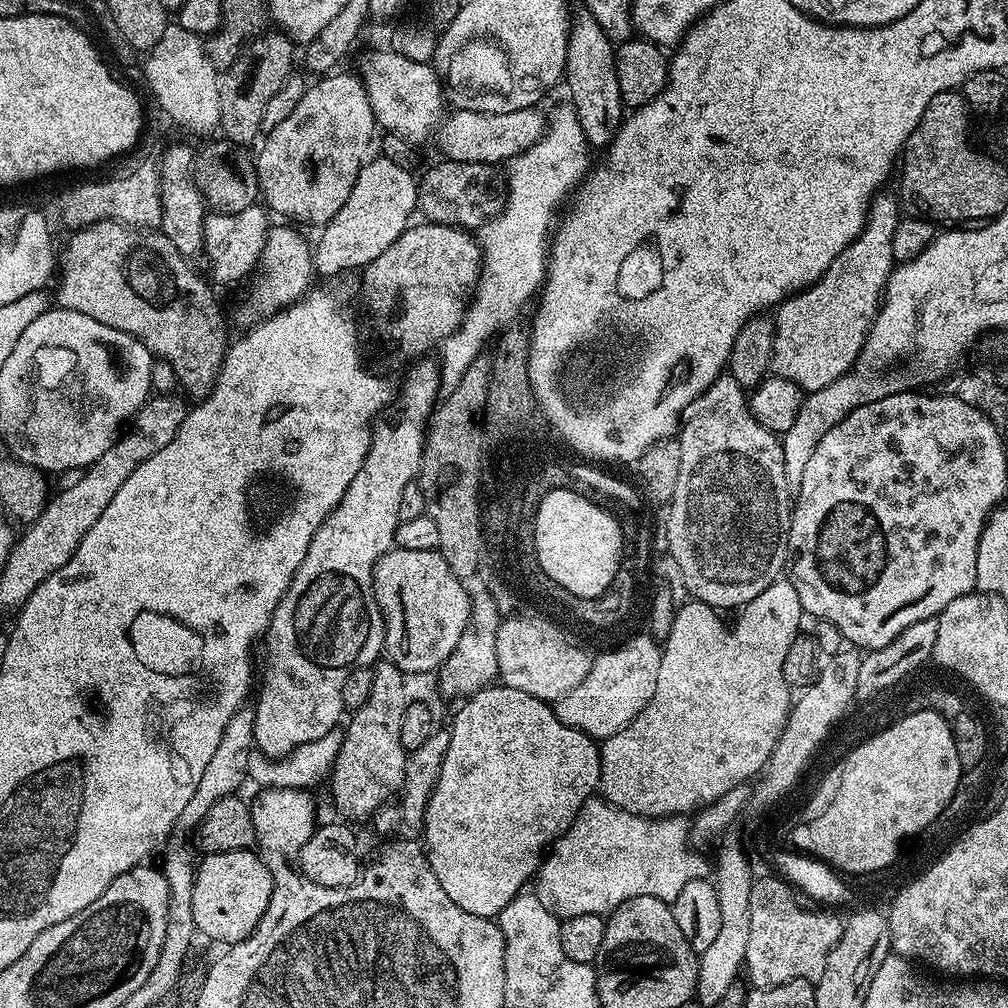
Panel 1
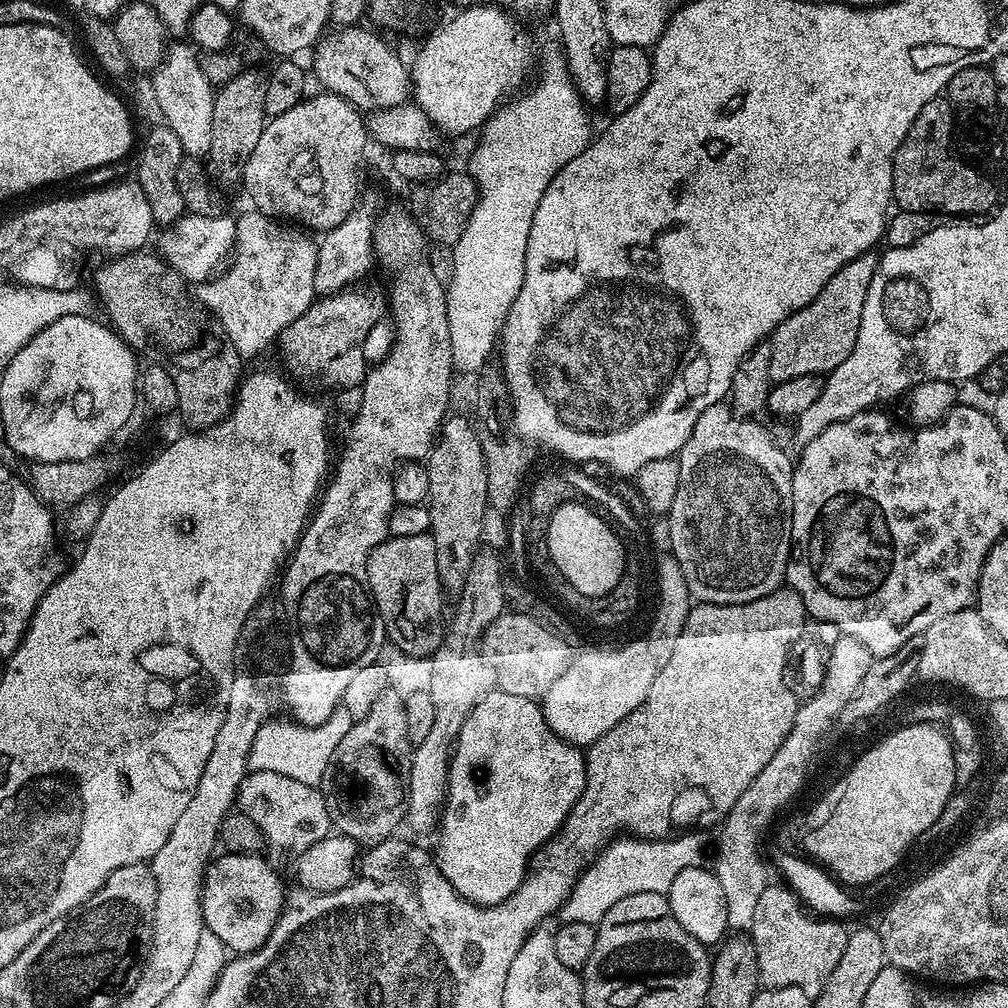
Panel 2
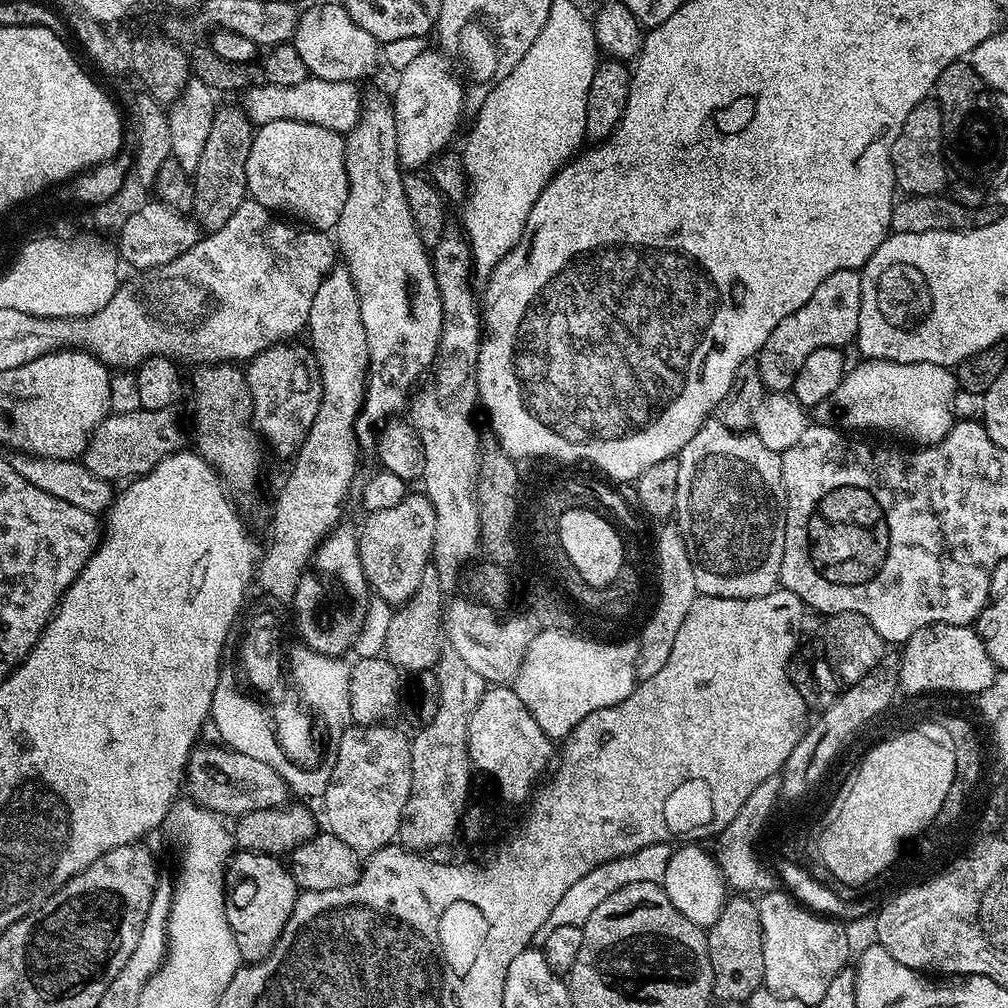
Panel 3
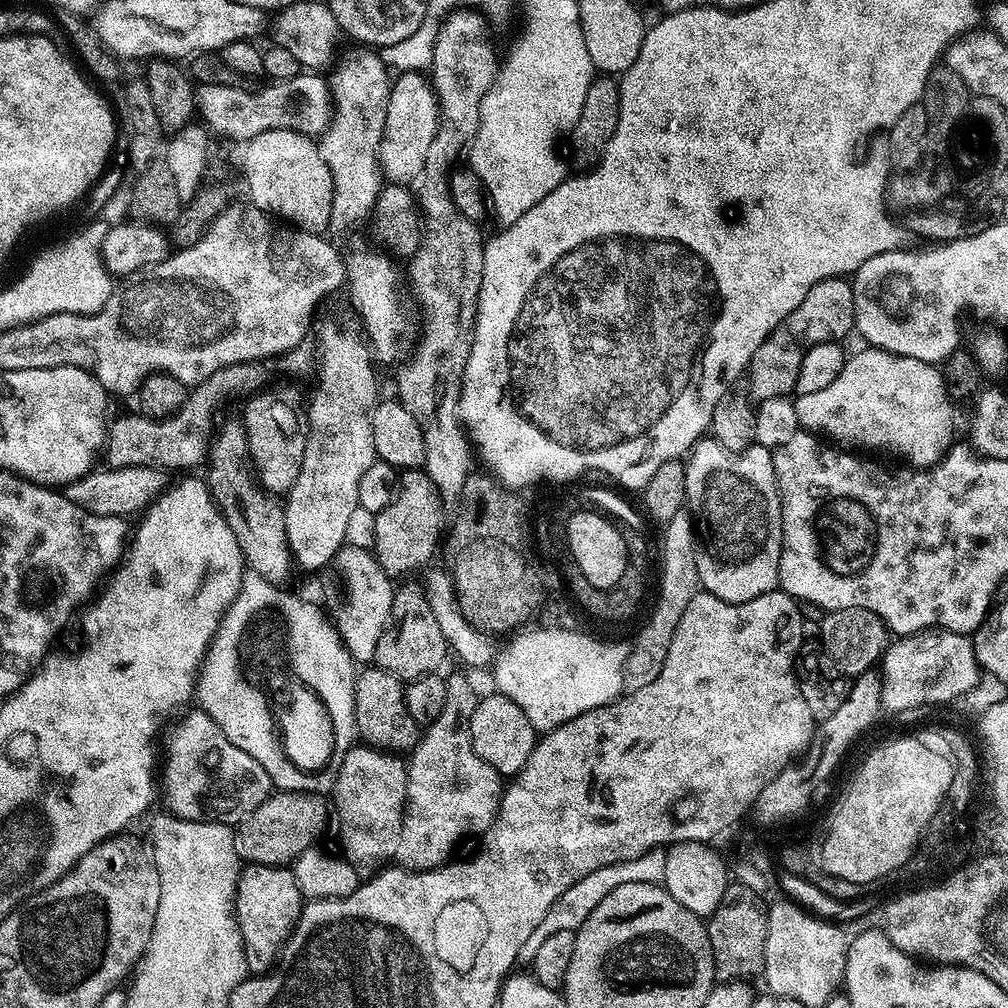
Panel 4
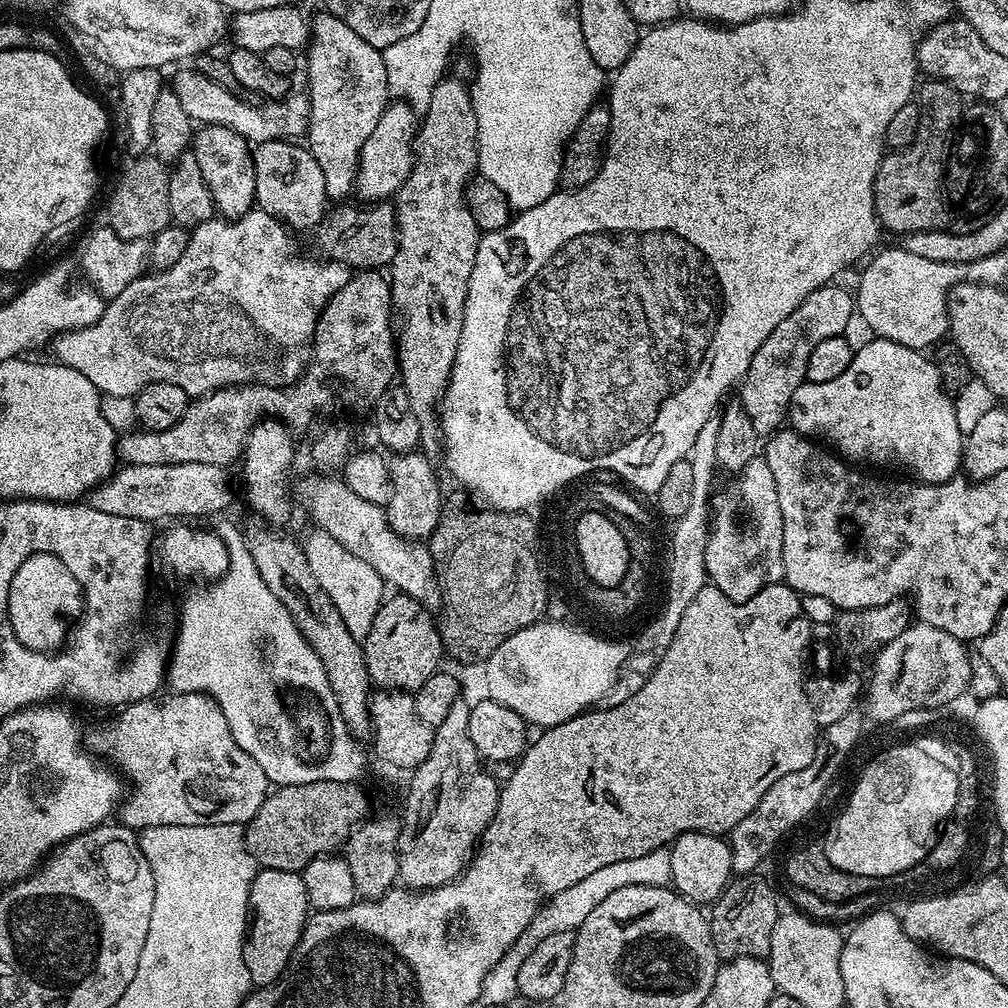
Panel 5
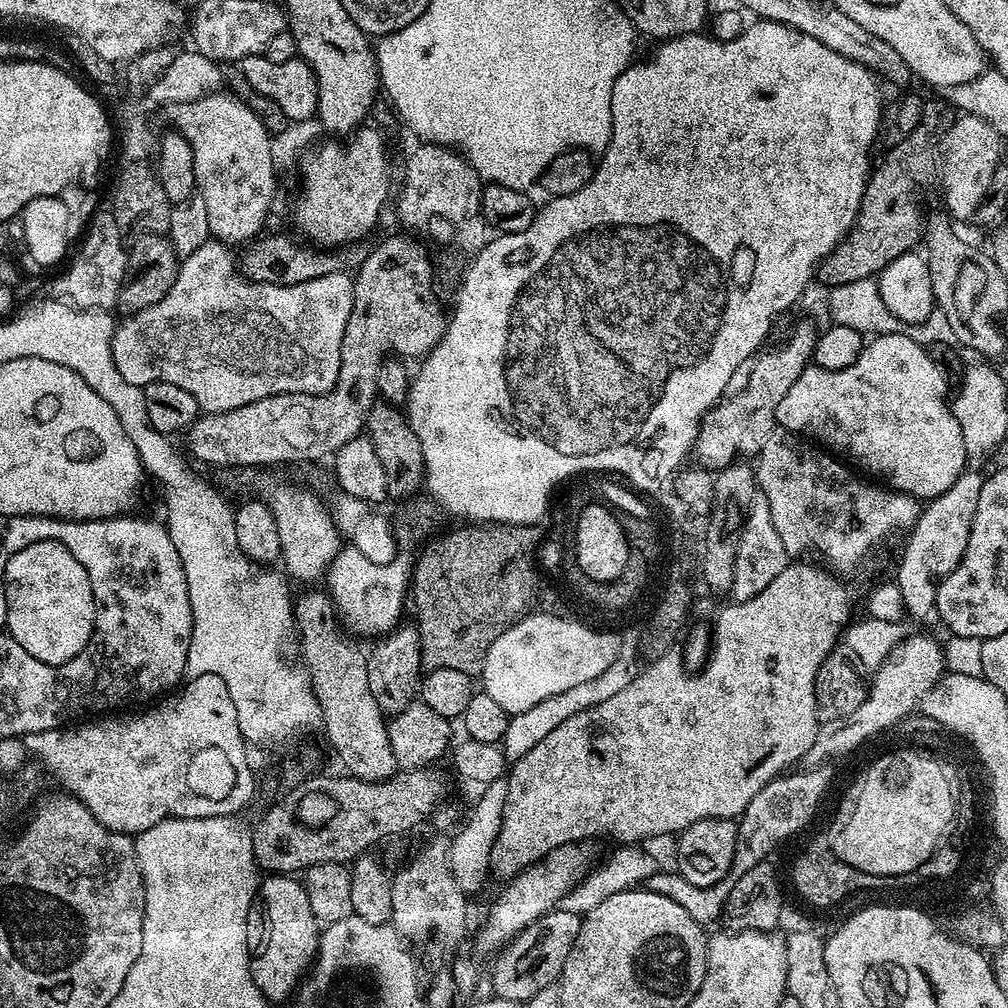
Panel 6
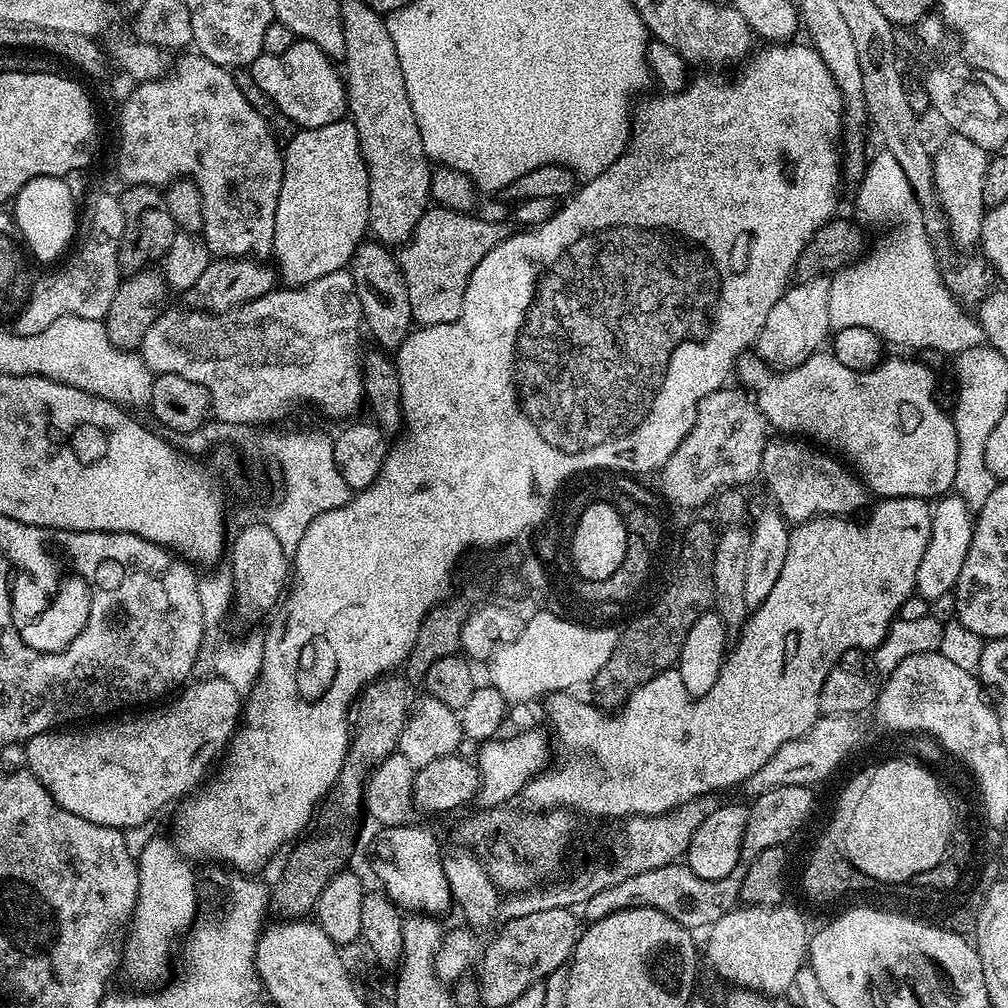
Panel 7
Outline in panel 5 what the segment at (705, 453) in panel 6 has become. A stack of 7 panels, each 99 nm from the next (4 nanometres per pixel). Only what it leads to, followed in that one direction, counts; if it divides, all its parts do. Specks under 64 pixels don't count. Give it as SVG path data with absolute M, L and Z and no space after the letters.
M839 283L823 284L814 290L774 330L770 330L770 338L758 346L758 354L750 362L742 383L739 385L739 403L748 411L748 417L754 422L754 430L758 434L771 434L781 427L785 419L788 405L792 403L792 395L798 385L805 383L806 362L810 358L810 350L818 346L818 342L826 342L826 338L844 336L848 323L854 320L854 296L851 291L839 288Z

